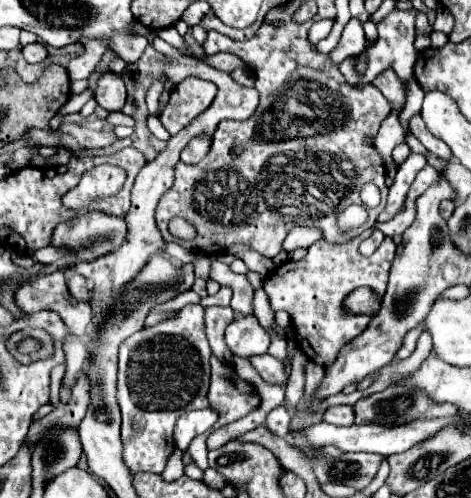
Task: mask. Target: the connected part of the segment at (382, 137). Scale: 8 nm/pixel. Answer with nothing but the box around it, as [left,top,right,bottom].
[376,110,406,164]

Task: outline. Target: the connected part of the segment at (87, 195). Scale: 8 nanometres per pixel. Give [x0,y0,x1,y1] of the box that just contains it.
[62,164,126,210]

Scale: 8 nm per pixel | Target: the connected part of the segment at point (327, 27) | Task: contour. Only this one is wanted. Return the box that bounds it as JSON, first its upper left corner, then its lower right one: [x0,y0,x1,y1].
[310,20,332,44]

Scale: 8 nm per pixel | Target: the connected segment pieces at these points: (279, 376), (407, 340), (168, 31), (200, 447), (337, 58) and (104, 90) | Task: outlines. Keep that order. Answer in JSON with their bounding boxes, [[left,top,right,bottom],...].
[[250,354,288,384],[396,322,424,360],[158,26,188,54],[186,434,210,470],[330,18,366,64],[94,72,126,112]]

